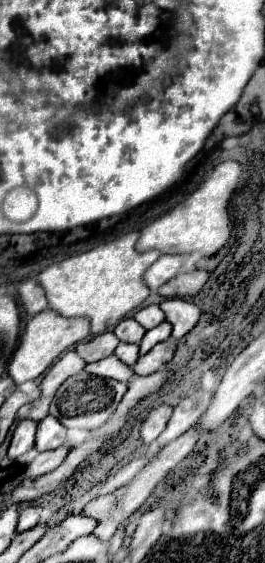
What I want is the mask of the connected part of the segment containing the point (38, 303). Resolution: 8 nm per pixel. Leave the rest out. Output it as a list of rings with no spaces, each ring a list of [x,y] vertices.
[[[26,279],[20,287],[18,287],[18,293],[20,293],[20,301],[22,301],[22,307],[28,315],[36,315],[40,311],[44,311],[48,307],[48,299],[42,291],[42,287],[38,287],[38,283],[34,279]]]

